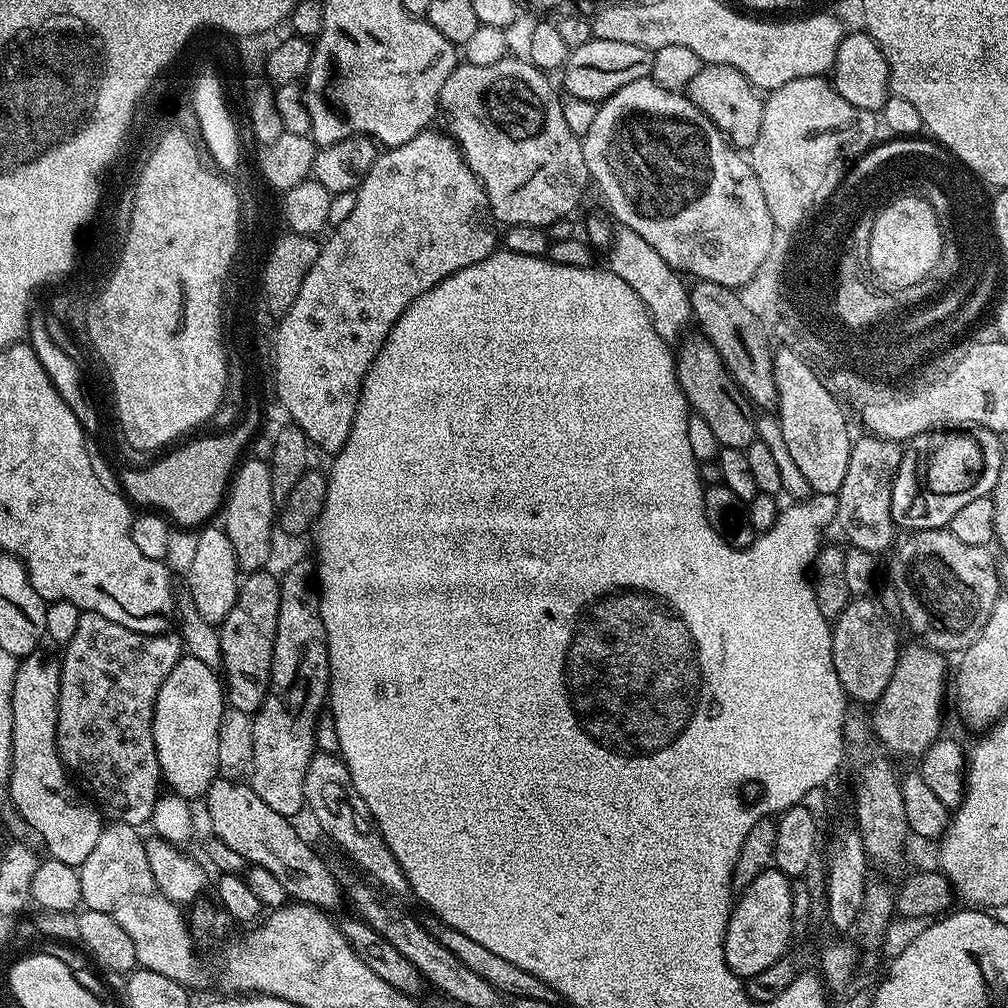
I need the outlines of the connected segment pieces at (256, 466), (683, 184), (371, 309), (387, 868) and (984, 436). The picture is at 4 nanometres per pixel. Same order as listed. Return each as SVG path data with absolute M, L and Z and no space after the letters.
M253 456L246 460L233 473L222 510L222 527L230 538L241 571L247 574L268 566L272 554L272 538L276 535L276 501L273 498L271 465Z
M650 78L630 82L630 86L622 86L622 90L599 101L594 114L594 123L590 125L588 133L582 137L582 143L591 183L595 187L596 184L600 187L600 192L604 196L611 214L618 220L617 223L644 238L656 252L660 253L670 267L681 274L690 274L695 279L726 285L733 290L745 286L755 276L755 272L762 265L768 244L770 244L770 218L768 218L768 212L764 206L761 194L762 186L758 182L751 163L745 157L744 160L740 157L743 155L729 144L727 138L714 126L714 122L710 122L710 118L706 118L704 111L694 101L688 99L684 92L662 90L662 86L658 86Z
M425 130L419 132L410 142L406 142L397 148L389 148L377 155L374 166L364 175L364 180L356 189L356 201L354 211L346 218L346 222L335 225L331 229L332 237L320 244L320 253L310 266L310 274L306 274L306 282L302 282L302 290L298 290L298 298L294 298L294 306L280 319L275 329L275 391L274 396L280 399L282 407L288 411L288 416L293 425L302 430L302 434L308 439L313 449L321 448L324 452L335 454L342 450L346 438L350 438L350 430L354 426L354 414L358 410L360 391L364 385L366 374L372 363L376 361L377 354L382 350L390 330L402 318L402 314L422 294L426 294L438 282L442 282L450 274L458 270L466 270L466 266L474 266L485 260L498 248L498 221L492 215L490 202L486 198L486 190L482 182L470 170L470 166L464 161L464 156L456 147L455 140L443 131L432 132Z
M317 751L306 768L306 777L303 783L303 796L305 805L312 812L317 824L321 830L338 844L344 851L348 852L349 856L368 874L377 885L382 884L393 897L408 896L411 893L409 880L405 876L405 872L398 865L394 854L385 844L380 832L375 831L375 824L372 820L372 815L366 802L362 800L361 794L354 787L353 779L350 778L349 770L345 766L344 761L339 755L330 752Z
M973 424L968 431L973 432L973 436L964 431L968 430L949 430L941 426L907 441L892 487L892 523L897 529L943 528L950 522L950 518L954 518L954 514L958 514L959 508L967 506L974 498L991 493L998 482L998 466L1002 466L1005 445L1000 441L1001 437L989 428Z

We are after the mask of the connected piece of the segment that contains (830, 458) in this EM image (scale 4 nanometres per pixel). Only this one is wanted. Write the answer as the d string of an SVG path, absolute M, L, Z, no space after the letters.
M777 347L773 360L774 384L778 387L779 398L776 417L781 424L787 449L815 495L836 495L846 478L853 442L845 407L790 347Z

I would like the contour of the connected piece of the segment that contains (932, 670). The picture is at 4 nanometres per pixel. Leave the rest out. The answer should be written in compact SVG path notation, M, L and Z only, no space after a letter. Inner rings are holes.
M920 642L903 649L894 666L890 686L870 712L872 729L893 757L924 755L935 740L941 739L940 723L944 720L944 660L935 648ZM893 752L893 753L892 753ZM896 755L896 756L895 756Z

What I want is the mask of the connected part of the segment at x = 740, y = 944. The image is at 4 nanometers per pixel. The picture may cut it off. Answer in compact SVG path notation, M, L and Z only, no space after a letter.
M775 866L767 868L750 886L739 893L728 920L724 953L726 966L734 975L747 978L762 974L766 966L774 966L789 951L788 940L792 934L792 886L793 881Z

